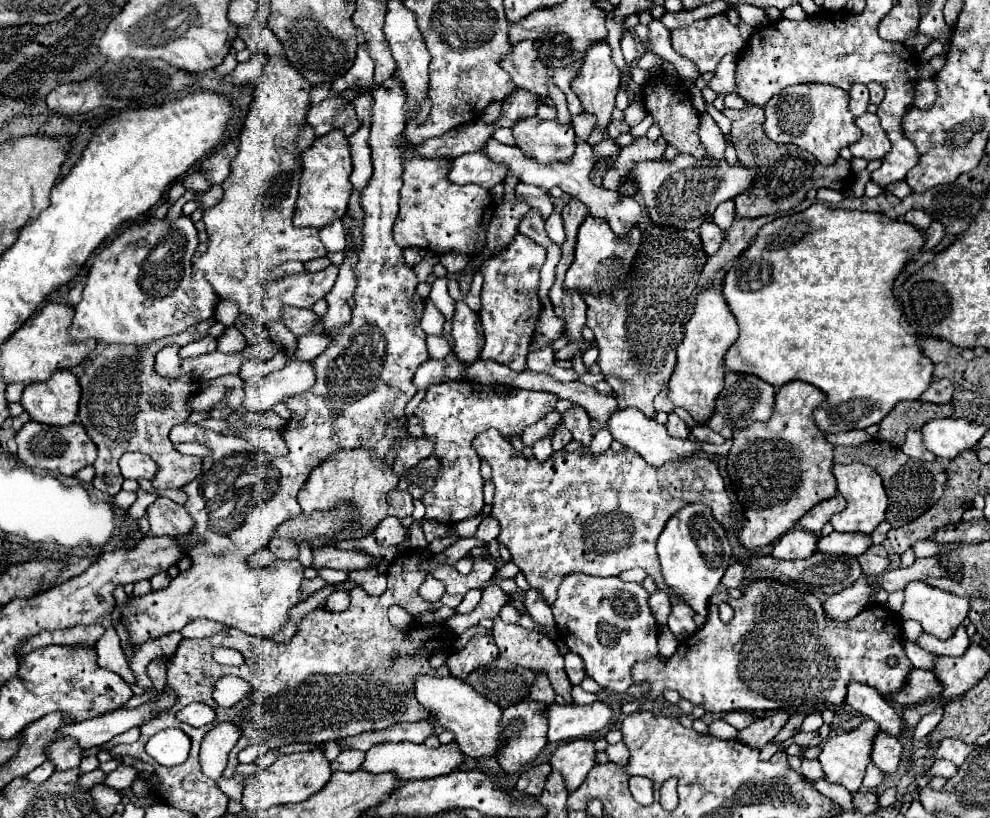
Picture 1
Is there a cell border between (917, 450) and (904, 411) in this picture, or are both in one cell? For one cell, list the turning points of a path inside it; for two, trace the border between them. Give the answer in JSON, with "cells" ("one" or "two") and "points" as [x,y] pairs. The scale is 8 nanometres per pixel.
{"cells":"two","points":[[900,447],[900,445],[905,441],[906,433],[909,430],[920,431]]}

